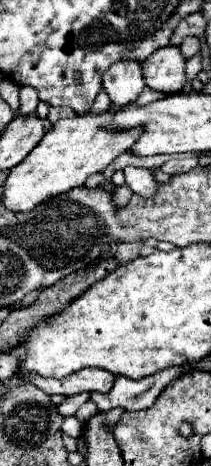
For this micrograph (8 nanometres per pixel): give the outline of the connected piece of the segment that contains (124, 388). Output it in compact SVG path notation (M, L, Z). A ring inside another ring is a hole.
M188 365L180 367L168 367L156 375L148 375L144 379L128 379L128 377L116 377L116 383L112 391L108 393L92 393L92 401L98 405L100 411L110 409L124 409L124 411L142 411L150 407L156 397L162 393L162 389L184 375L188 371Z

